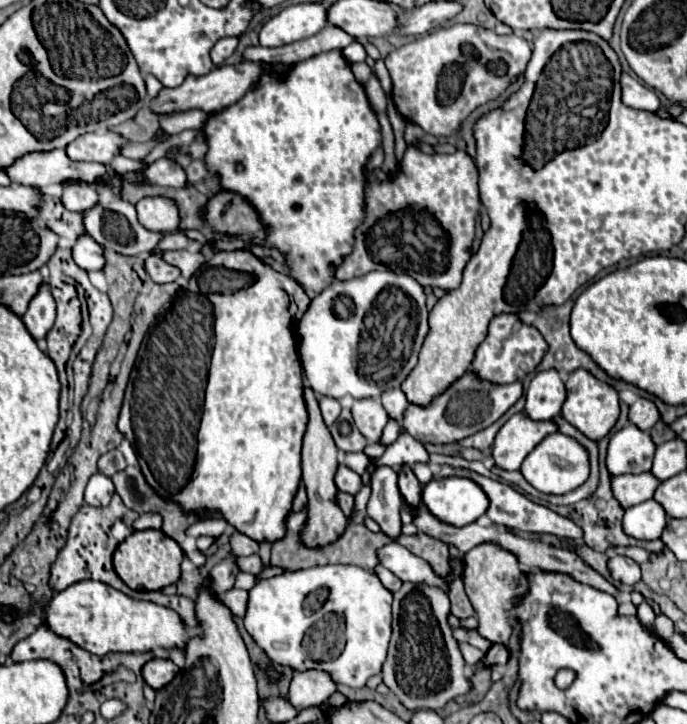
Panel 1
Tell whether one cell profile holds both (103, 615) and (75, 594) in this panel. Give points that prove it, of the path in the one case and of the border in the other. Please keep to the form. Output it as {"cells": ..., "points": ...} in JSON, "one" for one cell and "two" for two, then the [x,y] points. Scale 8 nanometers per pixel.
{"cells":"one","points":[[93,602]]}

